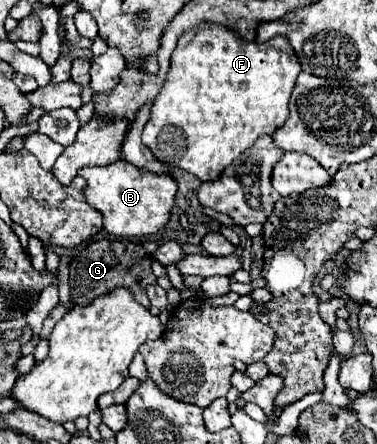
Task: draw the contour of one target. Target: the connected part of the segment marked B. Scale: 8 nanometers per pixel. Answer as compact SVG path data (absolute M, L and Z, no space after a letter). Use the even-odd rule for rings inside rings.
M124 160L108 166L82 168L78 174L86 180L86 202L104 216L106 232L114 236L152 236L170 220L170 210L178 188L172 176L158 176L148 170L134 168Z

